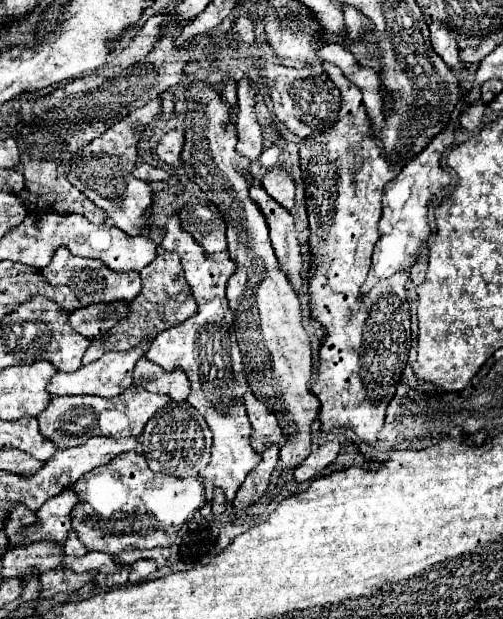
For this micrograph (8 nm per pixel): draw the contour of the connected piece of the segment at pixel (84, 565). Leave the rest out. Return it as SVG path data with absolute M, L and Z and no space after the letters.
M92 551L84 555L83 557L74 557L65 555L65 567L71 567L75 569L77 573L83 573L83 571L99 571L99 573L115 573L121 569L121 565L115 565L113 563L113 556L101 553L97 551Z

